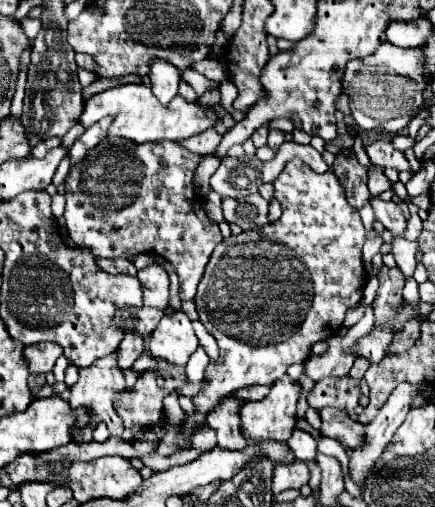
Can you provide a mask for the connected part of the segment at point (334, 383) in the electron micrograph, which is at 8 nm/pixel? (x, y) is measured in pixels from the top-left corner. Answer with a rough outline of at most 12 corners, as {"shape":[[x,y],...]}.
{"shape":[[324,378],[307,397],[309,406],[352,412],[358,380]]}

